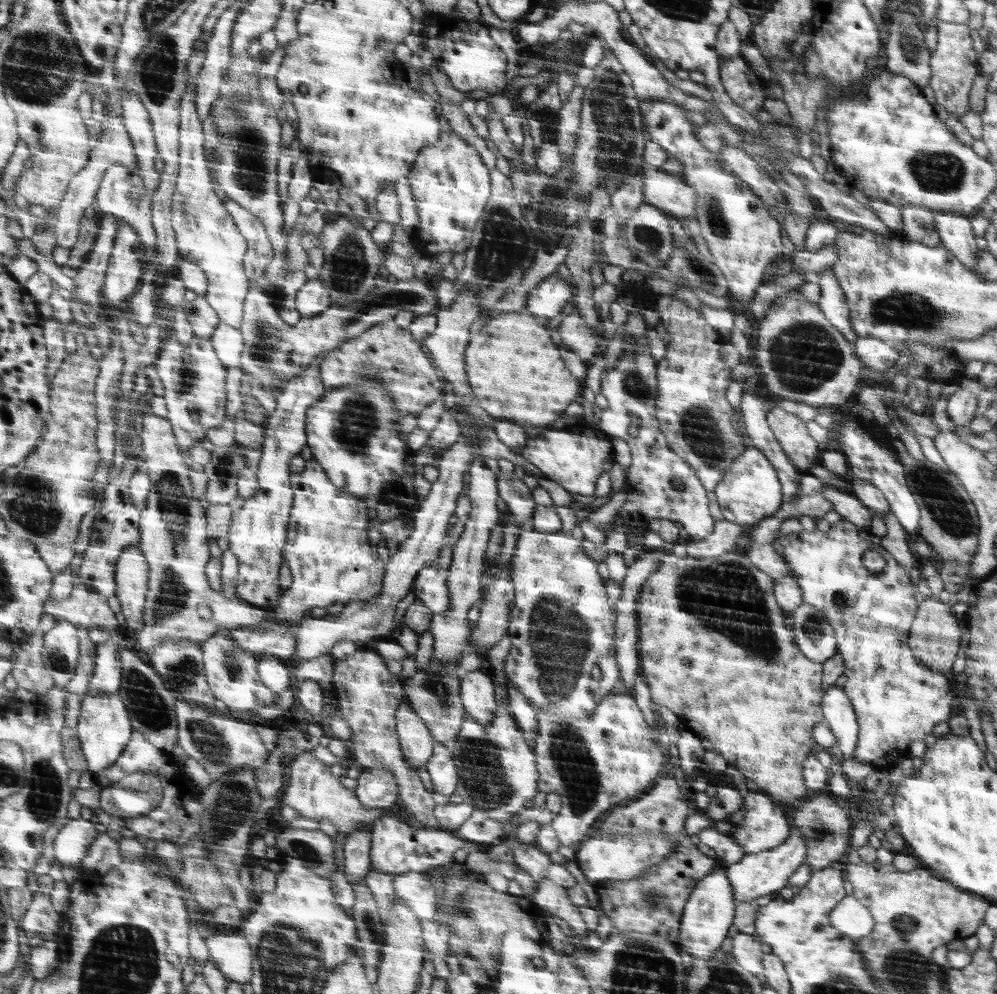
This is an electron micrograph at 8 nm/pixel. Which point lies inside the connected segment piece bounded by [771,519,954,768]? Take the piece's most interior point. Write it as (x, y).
(897, 701)

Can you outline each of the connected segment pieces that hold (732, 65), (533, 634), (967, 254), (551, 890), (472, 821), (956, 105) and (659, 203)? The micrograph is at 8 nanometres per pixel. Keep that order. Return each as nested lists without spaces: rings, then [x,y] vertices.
[[[734,55],[719,63],[723,87],[732,102],[750,114],[768,108],[768,84],[742,56]]]
[[[532,529],[531,531],[521,531],[519,533],[519,542],[516,543],[515,554],[511,558],[509,571],[512,575],[512,585],[515,586],[516,604],[514,604],[515,608],[511,613],[510,628],[507,631],[507,635],[512,639],[512,648],[510,648],[504,663],[507,686],[516,687],[529,700],[532,706],[538,706],[538,708],[550,712],[558,720],[588,718],[590,714],[596,711],[599,702],[620,682],[619,664],[615,658],[615,624],[618,622],[618,610],[615,608],[615,604],[609,602],[605,590],[605,581],[598,573],[597,564],[591,557],[588,558],[587,553],[583,551],[582,541],[574,539],[570,532],[564,530],[539,532],[536,529]]]
[[[932,211],[932,213],[940,245],[975,272],[973,266],[980,250],[969,218],[950,211]]]
[[[548,879],[540,880],[533,895],[533,903],[544,910],[549,910],[551,914],[559,916],[570,925],[573,934],[578,936],[580,941],[585,940],[589,928],[580,914],[579,907],[570,902],[566,888],[554,884]]]
[[[473,809],[470,818],[455,831],[456,836],[481,843],[485,848],[503,840],[503,826],[484,814],[483,810]]]
[[[941,22],[937,27],[937,46],[931,52],[931,69],[934,75],[929,85],[934,90],[936,104],[960,117],[970,110],[968,93],[974,78],[981,73],[981,68],[976,59],[976,51],[972,47],[970,30],[965,24]]]
[[[647,166],[644,169],[643,202],[682,220],[698,211],[698,194],[681,176]]]

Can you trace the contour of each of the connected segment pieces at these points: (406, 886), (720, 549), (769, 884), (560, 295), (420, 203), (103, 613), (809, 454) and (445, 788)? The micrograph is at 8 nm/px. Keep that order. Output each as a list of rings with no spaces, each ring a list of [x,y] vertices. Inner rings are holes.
[[[403,873],[394,876],[392,884],[398,897],[416,913],[416,916],[433,920],[437,911],[435,886],[422,873]]]
[[[722,520],[716,523],[715,532],[707,536],[706,539],[698,540],[698,542],[692,542],[690,538],[690,544],[686,544],[687,554],[696,558],[708,558],[708,556],[720,556],[720,554],[726,554],[726,552],[734,551],[736,542],[740,540],[746,530],[746,525],[736,524]]]
[[[792,825],[792,834],[779,846],[767,851],[746,854],[735,864],[727,865],[728,878],[731,878],[731,887],[734,888],[735,902],[754,900],[766,894],[772,894],[788,886],[789,878],[797,868],[805,863],[807,856],[806,837],[800,828]]]
[[[557,272],[533,288],[527,296],[524,310],[531,315],[548,320],[570,308],[575,288]]]
[[[447,126],[438,143],[423,148],[407,180],[419,214],[419,223],[411,234],[413,248],[419,255],[430,257],[466,252],[490,198],[488,168],[479,153]]]
[[[82,578],[74,582],[73,593],[68,599],[47,603],[47,614],[79,628],[104,627],[119,632],[120,622],[108,604],[108,596],[91,588]]]
[[[772,406],[767,412],[767,423],[786,456],[801,473],[821,464],[818,458],[818,441],[813,437],[802,417]]]
[[[434,742],[434,754],[425,767],[431,776],[432,791],[450,796],[457,789],[459,778],[449,745]]]

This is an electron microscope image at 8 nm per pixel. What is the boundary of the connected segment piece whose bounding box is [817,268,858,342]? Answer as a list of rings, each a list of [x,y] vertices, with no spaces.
[[[830,268],[824,272],[818,272],[818,275],[821,295],[817,304],[823,309],[824,316],[843,333],[847,341],[855,342],[858,336],[854,332],[850,320],[850,309],[838,279]]]

